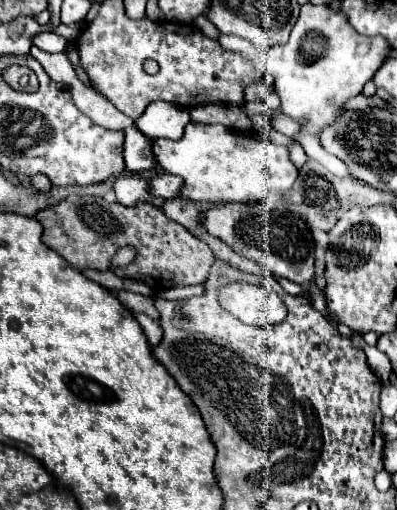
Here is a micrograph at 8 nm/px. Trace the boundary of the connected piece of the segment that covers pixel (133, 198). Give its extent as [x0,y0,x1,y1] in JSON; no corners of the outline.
[112,175,164,207]

